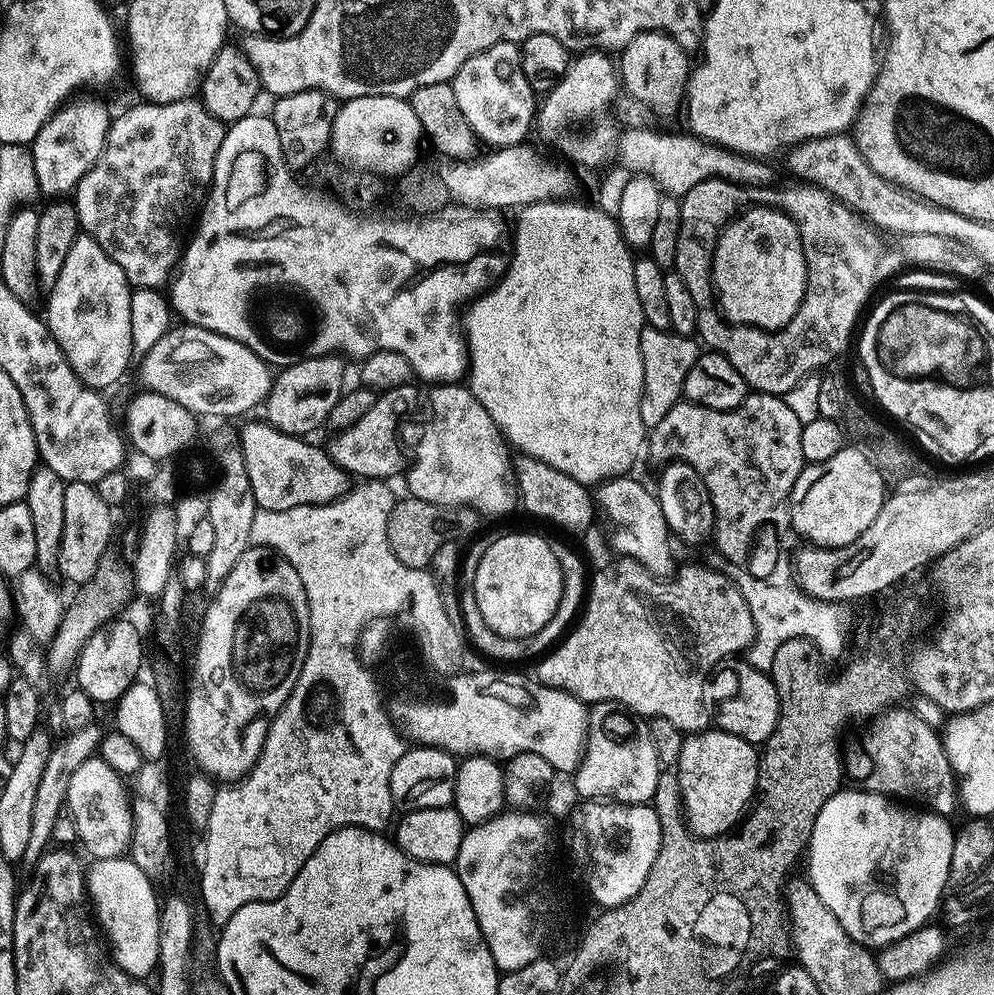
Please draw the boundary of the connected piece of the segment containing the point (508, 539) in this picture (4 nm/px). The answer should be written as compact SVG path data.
M508 532L485 546L470 586L486 626L507 640L523 642L527 636L535 637L542 631L554 618L554 610L558 610L564 593L562 560L542 537L532 532Z

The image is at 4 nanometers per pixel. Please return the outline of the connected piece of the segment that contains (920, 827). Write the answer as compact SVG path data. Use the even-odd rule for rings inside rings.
M841 790L834 793L822 806L814 822L812 838L806 845L808 873L812 889L822 902L838 918L842 930L869 950L879 950L906 934L925 927L946 895L944 887L948 876L953 875L952 851L954 850L954 828L945 817L931 810L907 812L895 799L880 792Z

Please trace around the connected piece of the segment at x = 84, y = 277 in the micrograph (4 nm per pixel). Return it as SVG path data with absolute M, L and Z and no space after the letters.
M87 233L77 235L71 244L66 261L62 264L55 285L47 293L48 316L46 323L55 333L58 346L64 351L68 365L76 371L78 378L92 390L105 390L128 368L128 359L134 356L131 340L130 304L133 289L125 272Z

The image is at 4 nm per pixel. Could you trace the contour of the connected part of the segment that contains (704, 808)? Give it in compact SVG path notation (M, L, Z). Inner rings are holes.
M699 731L689 735L680 748L680 799L693 836L723 836L741 823L756 796L760 756L753 745L729 732Z

